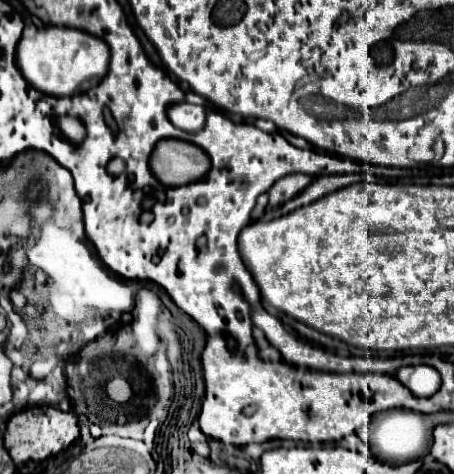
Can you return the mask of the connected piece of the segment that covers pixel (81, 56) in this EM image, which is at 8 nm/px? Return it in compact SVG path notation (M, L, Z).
M44 28L38 30L36 38L22 38L16 48L16 64L24 80L50 96L70 96L78 90L84 80L104 78L108 72L110 50L108 44L92 34L72 28Z

